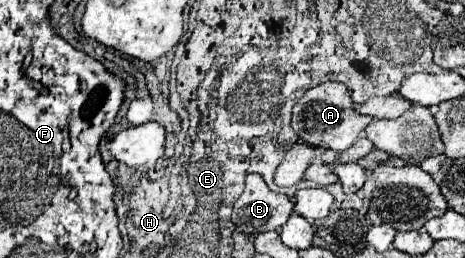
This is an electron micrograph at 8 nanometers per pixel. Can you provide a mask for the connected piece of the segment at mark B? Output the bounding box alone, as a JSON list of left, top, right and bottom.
[232,174,294,234]

